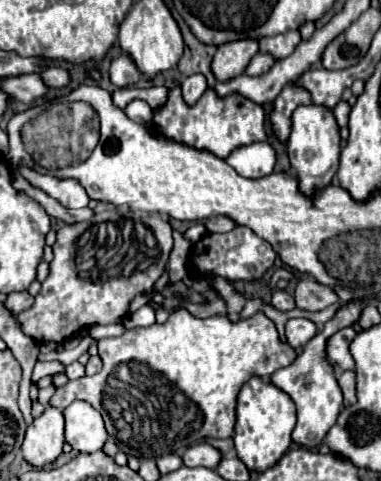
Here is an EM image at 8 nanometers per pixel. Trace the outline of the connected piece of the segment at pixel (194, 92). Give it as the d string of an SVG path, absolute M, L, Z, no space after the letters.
M191 75L187 77L183 83L181 83L181 95L183 95L183 101L193 107L201 95L207 91L207 83L205 83L205 77L203 75Z

